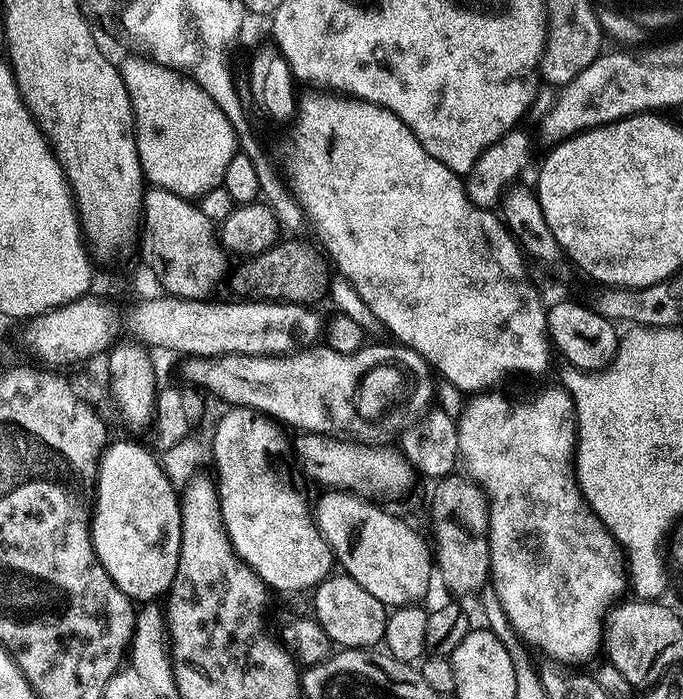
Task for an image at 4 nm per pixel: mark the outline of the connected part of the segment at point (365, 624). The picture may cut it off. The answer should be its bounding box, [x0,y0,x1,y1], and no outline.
[311,574,389,650]

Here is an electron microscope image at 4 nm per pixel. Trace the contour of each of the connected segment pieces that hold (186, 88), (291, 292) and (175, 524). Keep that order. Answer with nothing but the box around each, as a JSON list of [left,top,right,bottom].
[[118,56,238,198],[232,238,330,306],[90,440,182,602]]

